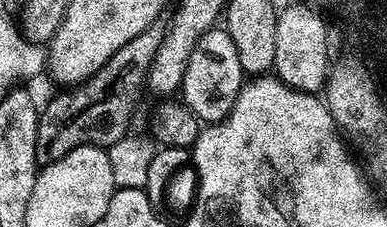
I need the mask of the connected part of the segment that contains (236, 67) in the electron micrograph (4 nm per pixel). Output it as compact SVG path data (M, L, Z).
M213 28L200 37L194 52L190 54L179 93L184 105L195 112L201 123L211 124L221 122L232 111L245 81L246 73L239 63L238 50L231 36L224 28Z

